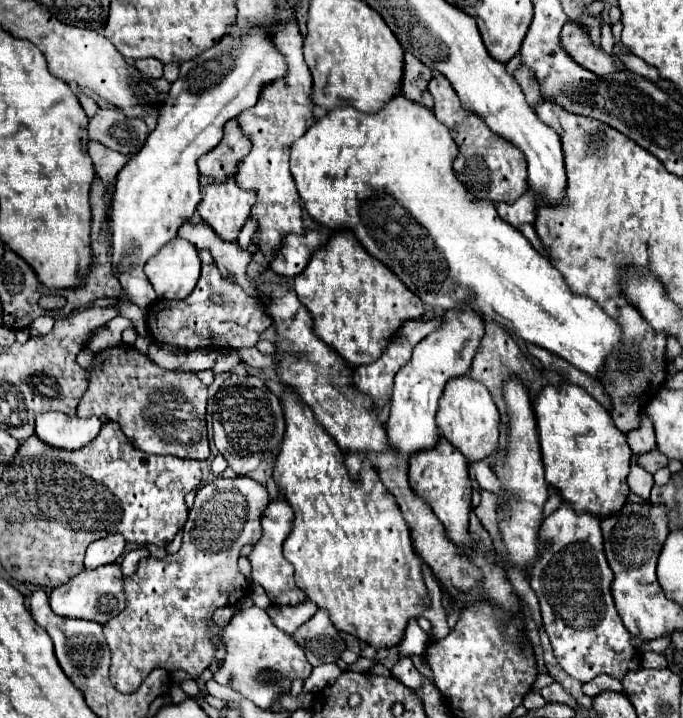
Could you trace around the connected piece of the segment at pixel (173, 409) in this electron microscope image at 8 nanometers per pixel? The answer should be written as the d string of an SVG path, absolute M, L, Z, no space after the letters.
M121 344L107 348L95 356L95 364L89 370L89 388L85 390L77 416L97 416L103 420L113 420L121 426L127 440L149 454L171 454L189 460L207 460L209 442L205 426L205 406L207 406L207 386L193 374L181 370L163 370L153 364L145 354L137 352L133 346Z

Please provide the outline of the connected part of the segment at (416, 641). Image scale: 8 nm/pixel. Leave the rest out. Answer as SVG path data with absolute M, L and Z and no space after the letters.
M411 618L409 624L407 624L407 630L405 630L405 638L403 638L403 642L399 644L399 650L401 650L403 654L407 654L407 656L423 654L427 642L429 642L427 632L423 632L423 630L419 628L417 620Z

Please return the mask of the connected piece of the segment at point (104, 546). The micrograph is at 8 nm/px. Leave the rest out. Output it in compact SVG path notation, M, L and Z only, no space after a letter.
M111 534L107 538L95 540L89 544L85 554L85 570L95 570L97 566L113 564L125 550L125 540L119 534Z

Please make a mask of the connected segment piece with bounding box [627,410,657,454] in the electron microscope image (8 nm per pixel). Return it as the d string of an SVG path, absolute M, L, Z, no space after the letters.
M643 410L641 412L641 424L637 430L631 430L627 434L627 440L629 440L629 446L635 454L641 454L641 452L649 452L653 450L657 444L655 444L655 432L653 432L653 422L649 418L649 414Z

